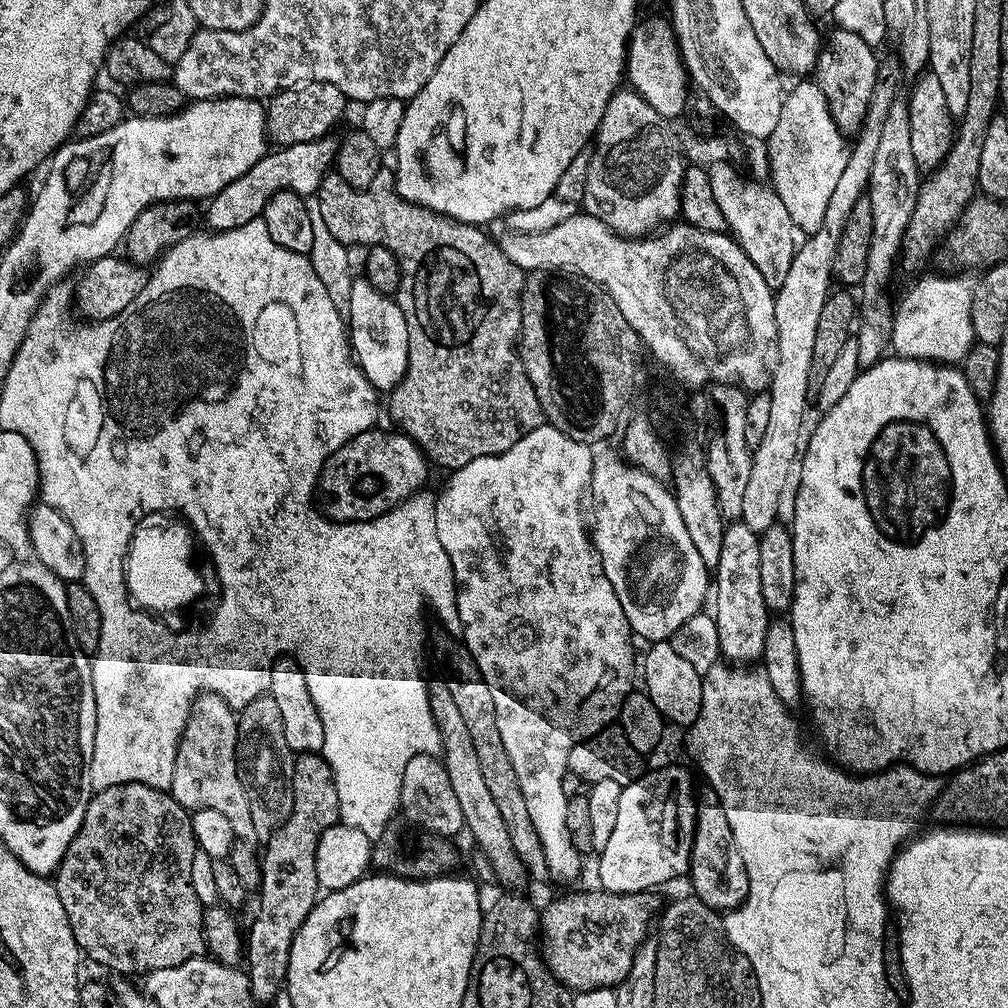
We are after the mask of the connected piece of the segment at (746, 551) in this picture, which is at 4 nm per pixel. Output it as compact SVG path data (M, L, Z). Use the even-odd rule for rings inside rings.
M733 521L724 530L721 557L714 570L714 615L718 626L721 655L738 666L746 666L762 657L767 628L772 618L762 595L759 575L759 535L743 521Z

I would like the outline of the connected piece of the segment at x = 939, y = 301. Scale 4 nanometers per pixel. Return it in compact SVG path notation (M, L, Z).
M924 276L894 308L891 351L911 360L959 365L968 357L976 340L970 320L973 281L964 276Z

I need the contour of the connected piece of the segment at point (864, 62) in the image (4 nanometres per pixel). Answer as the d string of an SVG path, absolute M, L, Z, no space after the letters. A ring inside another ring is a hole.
M833 27L831 31L829 36L827 33L823 37L820 56L816 59L814 81L825 95L826 106L830 110L832 121L835 122L837 128L844 134L850 134L850 132L856 134L864 127L866 110L870 110L870 98L874 94L874 86L882 76L880 64L876 61L877 49L871 44L862 42L862 38L858 38L858 34L850 34L850 30L845 28Z

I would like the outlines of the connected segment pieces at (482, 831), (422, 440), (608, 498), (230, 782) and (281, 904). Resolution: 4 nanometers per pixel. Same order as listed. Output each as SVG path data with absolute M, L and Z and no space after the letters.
M437 678L429 683L428 701L432 711L432 723L435 731L440 731L440 744L444 747L442 763L446 774L450 778L450 786L454 786L454 794L462 806L464 815L464 827L476 839L480 846L479 851L488 860L492 867L492 875L498 881L505 884L505 889L520 890L524 883L529 883L528 871L524 868L522 858L514 852L514 845L510 842L510 834L506 831L506 822L502 822L502 813L494 803L486 781L482 778L482 769L478 763L478 754L474 750L474 742L470 739L470 733L466 730L466 722L462 718L454 697L450 695L447 683Z
M382 166L378 170L378 178L374 178L374 182L370 182L368 188L350 186L350 182L343 180L334 170L329 171L328 175L322 178L322 186L316 191L314 199L322 210L322 219L326 222L326 227L329 228L330 234L334 234L334 238L338 238L338 242L349 246L355 246L355 244L386 246L386 250L390 250L394 254L394 258L398 258L400 288L396 291L394 299L400 305L408 327L408 365L406 374L400 379L400 385L392 389L386 400L386 412L392 415L392 420L396 423L393 425L405 436L409 436L435 467L437 464L440 468L448 468L447 470L462 468L476 458L500 455L504 451L510 450L519 439L524 438L526 434L530 434L532 430L540 426L542 423L540 403L534 394L534 386L522 366L518 347L520 323L522 322L522 290L526 274L521 268L514 266L514 262L510 262L510 258L506 258L499 243L495 239L491 240L484 233L487 231L483 227L451 220L448 216L438 214L429 208L423 208L421 204L411 204L406 198L402 198L396 189L396 177L393 169L388 166Z
M619 455L616 456L600 456L595 461L595 468L592 472L592 481L590 483L590 500L592 496L593 512L592 520L590 516L592 547L595 548L600 556L602 570L606 574L606 578L610 578L610 586L614 586L614 594L618 594L618 602L622 602L622 610L626 614L628 624L632 627L633 633L639 639L641 636L642 639L646 640L645 642L668 640L674 634L674 630L678 630L678 626L682 626L682 622L686 622L686 618L694 618L694 614L698 614L705 607L704 599L707 601L710 596L710 570L706 566L706 562L702 562L702 557L698 555L698 550L690 539L690 534L686 530L686 522L682 522L678 502L675 495L670 491L669 485L656 479L648 472L643 472L636 465L629 464L627 460Z
M202 692L192 704L192 713L180 735L174 758L171 793L189 810L218 810L234 826L238 840L256 840L250 802L236 769L237 713L217 694Z
M301 752L293 759L294 774L292 775L292 813L286 818L286 822L272 835L262 848L260 862L260 909L256 912L256 921L252 929L246 932L246 971L248 984L252 987L253 1001L272 1000L276 991L281 991L288 974L288 959L290 958L290 946L294 942L294 934L302 926L302 922L310 914L312 907L316 905L318 893L321 891L318 882L318 874L314 870L314 858L318 850L318 842L322 834L330 826L341 823L340 803L338 802L338 790L334 782L332 768L323 755L315 752Z

